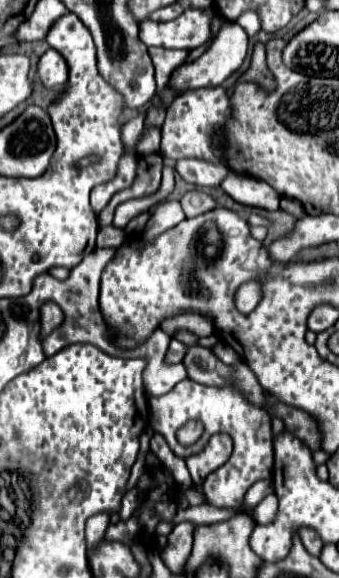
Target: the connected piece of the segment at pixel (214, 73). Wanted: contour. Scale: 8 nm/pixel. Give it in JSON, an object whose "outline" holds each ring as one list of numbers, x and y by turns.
{"outline":[[225,21,225,25,219,29,219,37,213,39,211,47,209,47,199,59,191,61,191,63,179,65,179,69,175,69,172,72,167,87,178,92,204,87,217,87,217,85,221,85,233,71,237,71,237,69,241,67,243,59,247,57,247,49,249,49,249,37,247,37,247,33,243,31,243,27,239,27,237,23]]}

